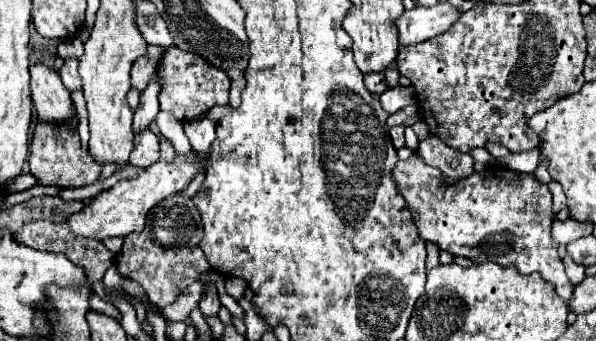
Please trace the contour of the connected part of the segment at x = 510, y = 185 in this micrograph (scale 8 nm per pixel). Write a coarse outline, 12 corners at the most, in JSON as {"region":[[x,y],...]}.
{"region":[[393,168],[419,236],[477,264],[539,272],[567,302],[553,200],[533,174],[453,184]]}

